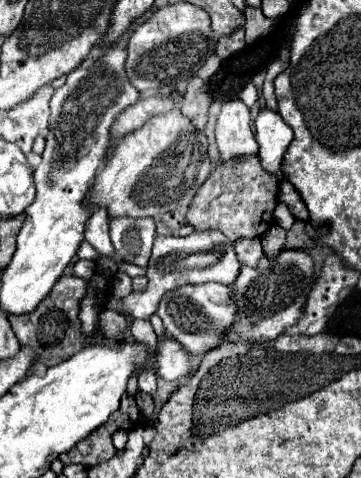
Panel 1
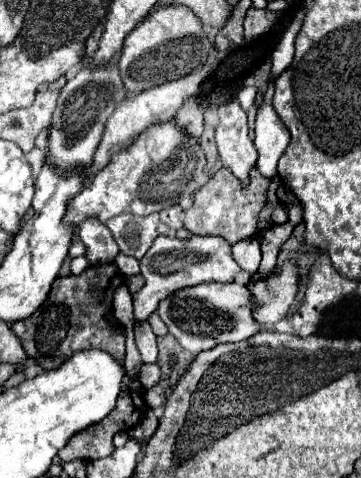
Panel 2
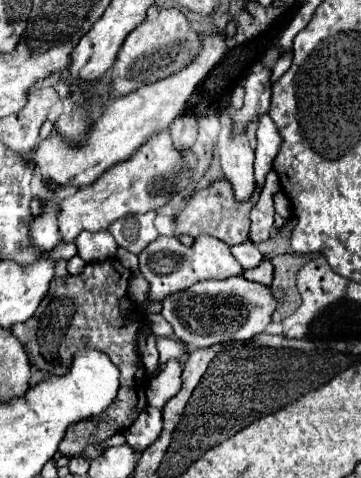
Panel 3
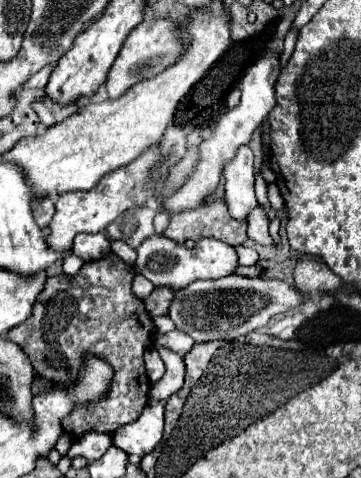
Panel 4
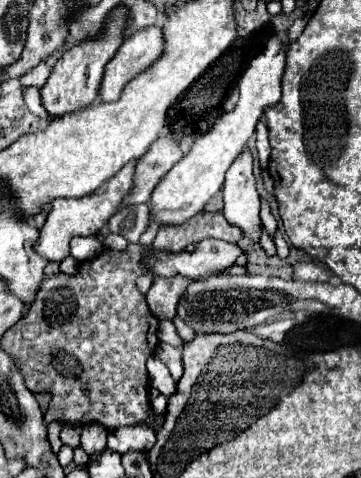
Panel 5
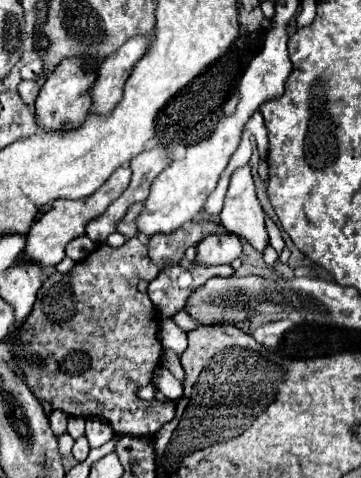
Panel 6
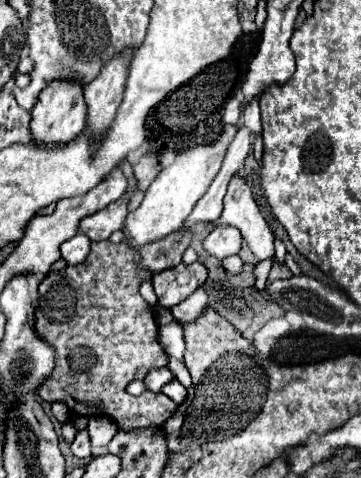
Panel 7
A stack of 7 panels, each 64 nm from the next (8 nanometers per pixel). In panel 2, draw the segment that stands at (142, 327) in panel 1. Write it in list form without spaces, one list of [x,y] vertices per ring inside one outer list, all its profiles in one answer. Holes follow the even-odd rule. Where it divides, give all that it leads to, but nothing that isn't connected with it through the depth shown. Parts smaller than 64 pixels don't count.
[[[136,322],[134,328],[134,338],[136,338],[136,346],[142,354],[142,362],[144,364],[154,364],[158,358],[158,348],[156,348],[156,334],[152,332],[148,322]]]

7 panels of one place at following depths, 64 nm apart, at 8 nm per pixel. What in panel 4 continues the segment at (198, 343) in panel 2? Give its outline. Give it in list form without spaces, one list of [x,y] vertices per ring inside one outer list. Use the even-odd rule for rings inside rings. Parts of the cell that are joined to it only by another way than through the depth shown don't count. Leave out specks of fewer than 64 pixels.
[[[238,274],[224,276],[218,280],[196,280],[176,292],[170,304],[170,318],[176,328],[190,334],[196,342],[204,340],[234,340],[246,336],[256,328],[264,328],[270,318],[298,308],[306,302],[304,292],[292,288],[284,280],[270,278],[244,278]]]

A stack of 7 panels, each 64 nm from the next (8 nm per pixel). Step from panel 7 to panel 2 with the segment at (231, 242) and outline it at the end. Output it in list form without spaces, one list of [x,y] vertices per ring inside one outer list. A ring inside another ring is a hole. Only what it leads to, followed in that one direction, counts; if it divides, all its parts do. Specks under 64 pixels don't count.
[[[158,236],[148,254],[144,254],[144,258],[140,260],[140,272],[146,280],[146,286],[132,298],[134,298],[134,316],[136,320],[142,322],[148,320],[148,316],[158,308],[160,300],[176,292],[178,288],[196,286],[210,280],[232,282],[240,272],[240,266],[232,258],[232,246],[228,246],[220,236],[192,236],[188,242],[170,236]],[[188,254],[192,254],[196,260],[190,262]]]

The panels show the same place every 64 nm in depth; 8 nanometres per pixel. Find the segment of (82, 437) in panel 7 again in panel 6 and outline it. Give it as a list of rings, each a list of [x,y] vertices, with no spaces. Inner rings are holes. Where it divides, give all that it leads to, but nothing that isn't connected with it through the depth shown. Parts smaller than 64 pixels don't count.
[[[80,436],[76,442],[74,442],[74,448],[72,448],[72,454],[74,454],[74,458],[76,460],[86,460],[86,456],[88,456],[88,452],[90,452],[90,446],[88,446],[88,440],[86,440],[86,436]]]

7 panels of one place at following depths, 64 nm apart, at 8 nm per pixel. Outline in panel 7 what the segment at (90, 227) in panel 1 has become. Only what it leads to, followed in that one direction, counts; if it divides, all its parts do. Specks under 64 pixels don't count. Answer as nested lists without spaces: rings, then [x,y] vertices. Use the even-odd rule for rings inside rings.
[[[76,234],[74,238],[70,238],[68,242],[64,242],[60,246],[60,254],[62,254],[62,260],[68,264],[68,266],[74,266],[74,264],[80,264],[90,252],[90,240],[88,236],[84,234]]]

